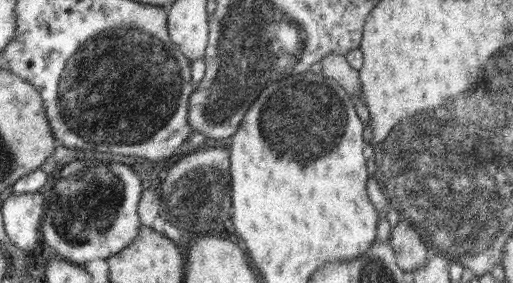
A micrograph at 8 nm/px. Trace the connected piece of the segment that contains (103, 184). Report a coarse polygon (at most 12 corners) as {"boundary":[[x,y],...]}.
{"boundary":[[128,165],[60,171],[39,231],[69,262],[107,260],[142,226]]}

